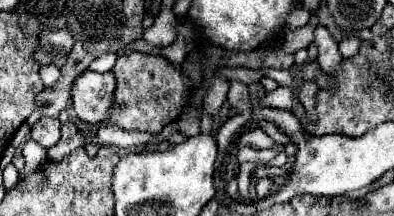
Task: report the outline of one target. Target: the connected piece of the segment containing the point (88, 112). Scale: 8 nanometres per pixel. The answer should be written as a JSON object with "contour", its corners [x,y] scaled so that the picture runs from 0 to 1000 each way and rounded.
{"contour":[[[216,324],[185,389],[180,454],[195,537],[211,565],[251,574],[272,556],[272,519],[282,500],[282,435],[292,426],[292,352],[287,333],[236,333]]]}

